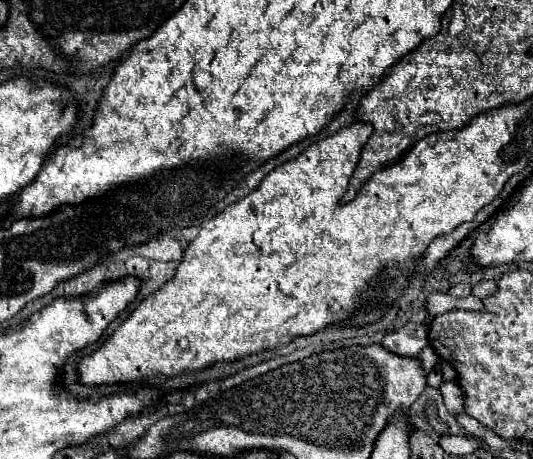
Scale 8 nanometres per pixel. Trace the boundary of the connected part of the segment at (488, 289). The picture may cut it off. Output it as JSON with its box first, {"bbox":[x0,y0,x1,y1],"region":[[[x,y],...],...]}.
{"bbox":[473,281,495,299],"region":[[[481,281],[481,283],[477,283],[477,285],[473,287],[473,295],[479,297],[479,299],[491,295],[493,291],[495,291],[495,281]]]}

